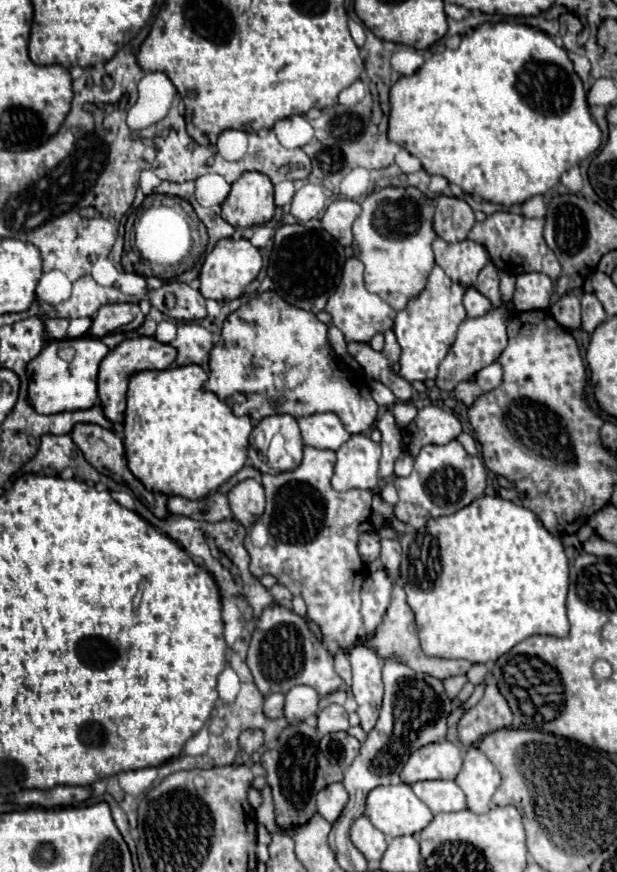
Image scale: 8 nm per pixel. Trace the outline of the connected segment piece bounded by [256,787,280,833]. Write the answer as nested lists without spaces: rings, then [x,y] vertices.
[[[266,787],[262,791],[262,805],[256,809],[256,817],[258,817],[258,823],[264,825],[268,831],[280,831],[276,821],[274,821],[274,803],[272,803],[272,795],[270,795],[270,787]]]

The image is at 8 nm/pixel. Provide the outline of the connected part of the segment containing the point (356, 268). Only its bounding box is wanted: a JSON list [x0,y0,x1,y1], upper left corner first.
[326,257,394,343]

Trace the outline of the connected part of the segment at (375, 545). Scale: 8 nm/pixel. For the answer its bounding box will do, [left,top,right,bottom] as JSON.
[358,533,380,565]

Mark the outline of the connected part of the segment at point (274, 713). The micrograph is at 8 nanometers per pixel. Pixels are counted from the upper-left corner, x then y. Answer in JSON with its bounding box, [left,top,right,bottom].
[264,693,284,717]

